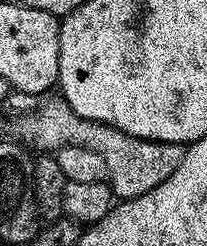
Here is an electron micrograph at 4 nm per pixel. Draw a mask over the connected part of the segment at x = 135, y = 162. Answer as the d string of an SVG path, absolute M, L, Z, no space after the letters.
M56 99L43 105L34 116L25 116L18 122L20 143L33 150L56 150L63 146L83 146L87 150L95 150L95 154L107 162L107 183L118 201L130 200L139 194L147 194L147 190L155 190L159 182L167 182L167 178L179 170L179 162L183 162L185 153L182 145L160 144L157 140L140 140L128 136L111 126L75 114L75 110L71 110L64 99Z

